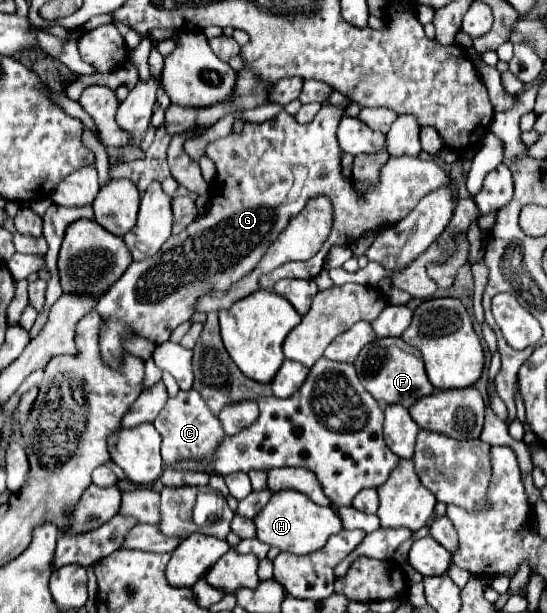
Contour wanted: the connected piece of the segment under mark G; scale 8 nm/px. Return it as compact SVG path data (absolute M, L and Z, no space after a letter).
M322 107L320 113L314 117L312 123L300 125L292 115L280 113L272 121L264 123L248 123L244 127L244 133L240 135L228 135L224 139L218 139L210 143L206 149L206 155L216 163L216 181L210 189L210 211L206 215L196 217L180 235L170 237L162 249L150 257L148 261L134 261L124 271L124 275L104 293L104 297L98 301L96 311L104 317L102 333L100 333L100 347L102 357L108 365L118 367L120 357L124 353L122 339L128 331L136 331L138 335L150 339L152 343L160 345L168 341L170 333L184 321L188 321L194 313L194 303L198 297L206 295L212 289L224 291L234 281L242 279L246 273L250 273L260 257L264 255L266 247L276 239L276 235L286 227L286 221L300 213L300 209L306 205L306 201L322 193L332 201L334 207L334 225L332 233L322 245L322 249L308 261L302 263L290 263L290 277L292 279L314 279L322 267L328 251L334 245L352 245L356 239L366 235L368 231L380 231L390 225L396 225L396 221L402 221L416 205L418 201L434 191L436 187L449 183L455 201L457 201L457 189L452 179L444 173L444 169L436 161L422 161L416 157L390 157L386 165L380 169L378 181L372 185L366 185L364 189L358 189L358 183L352 177L346 177L342 173L340 163L336 161L336 127L344 115L342 107Z

